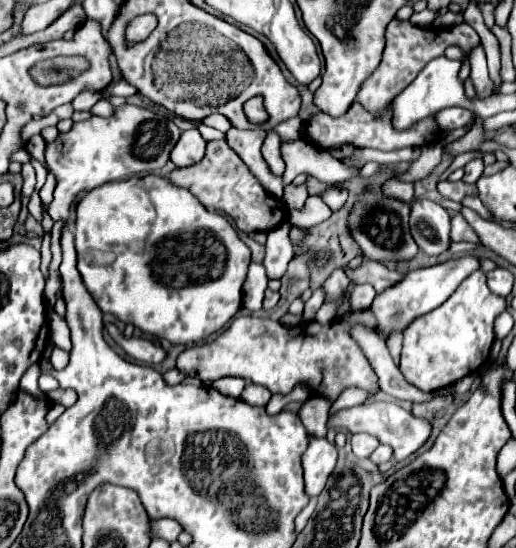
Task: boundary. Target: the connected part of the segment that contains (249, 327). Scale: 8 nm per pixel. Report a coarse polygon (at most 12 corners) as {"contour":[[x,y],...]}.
{"contour":[[236,317],[178,355],[200,381],[242,377],[334,401],[378,377],[340,321],[316,337]]}

